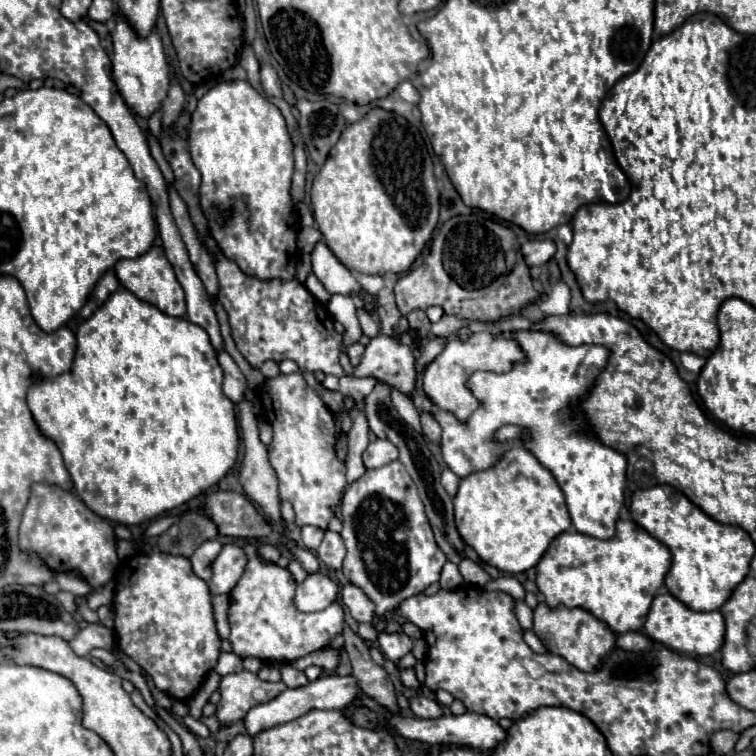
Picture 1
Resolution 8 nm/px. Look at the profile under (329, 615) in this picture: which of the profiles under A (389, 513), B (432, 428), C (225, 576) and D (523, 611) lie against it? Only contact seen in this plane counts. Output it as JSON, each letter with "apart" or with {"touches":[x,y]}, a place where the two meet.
{"A":"apart","B":"apart","C":{"touches":[243,572]},"D":"apart"}

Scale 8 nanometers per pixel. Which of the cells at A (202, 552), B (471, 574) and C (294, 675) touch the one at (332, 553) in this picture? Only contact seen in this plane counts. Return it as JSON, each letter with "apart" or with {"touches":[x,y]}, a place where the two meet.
{"A":"apart","B":"apart","C":"apart"}

